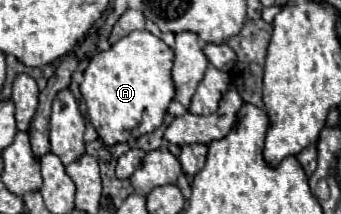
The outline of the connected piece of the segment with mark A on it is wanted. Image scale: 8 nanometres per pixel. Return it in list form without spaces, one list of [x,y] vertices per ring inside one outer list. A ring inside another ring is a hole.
[[[146,30],[130,32],[112,44],[110,50],[96,52],[90,58],[80,93],[87,107],[86,117],[106,146],[128,142],[130,136],[138,138],[160,128],[168,104],[174,98],[174,82],[170,76],[172,60],[174,52]]]

